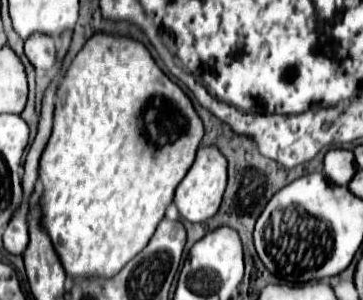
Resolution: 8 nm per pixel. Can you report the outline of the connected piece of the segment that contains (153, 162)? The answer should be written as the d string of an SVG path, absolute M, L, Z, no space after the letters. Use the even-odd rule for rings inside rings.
M94 34L84 48L76 54L76 58L72 60L62 86L56 92L56 110L54 110L54 128L52 128L52 136L46 144L46 150L42 152L40 158L40 182L42 182L42 194L40 194L40 226L42 230L50 236L52 246L66 270L66 276L70 280L92 280L92 278L112 278L116 276L126 262L130 262L152 238L152 234L156 232L160 220L164 218L164 212L168 208L168 204L174 198L174 190L180 184L180 180L186 176L186 172L190 170L194 156L196 156L196 148L200 144L204 136L204 126L202 120L198 118L192 102L188 100L188 96L156 66L154 58L150 62L150 52L146 50L144 44L128 40L128 38L118 38L118 36L106 36L106 34Z

